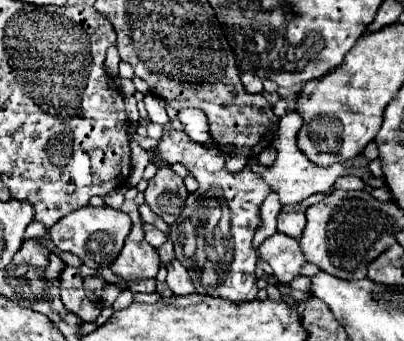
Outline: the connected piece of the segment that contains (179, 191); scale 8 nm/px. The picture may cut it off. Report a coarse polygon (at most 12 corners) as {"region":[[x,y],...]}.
{"region":[[160,166],[144,200],[166,224],[180,216],[188,190],[180,176]]}

